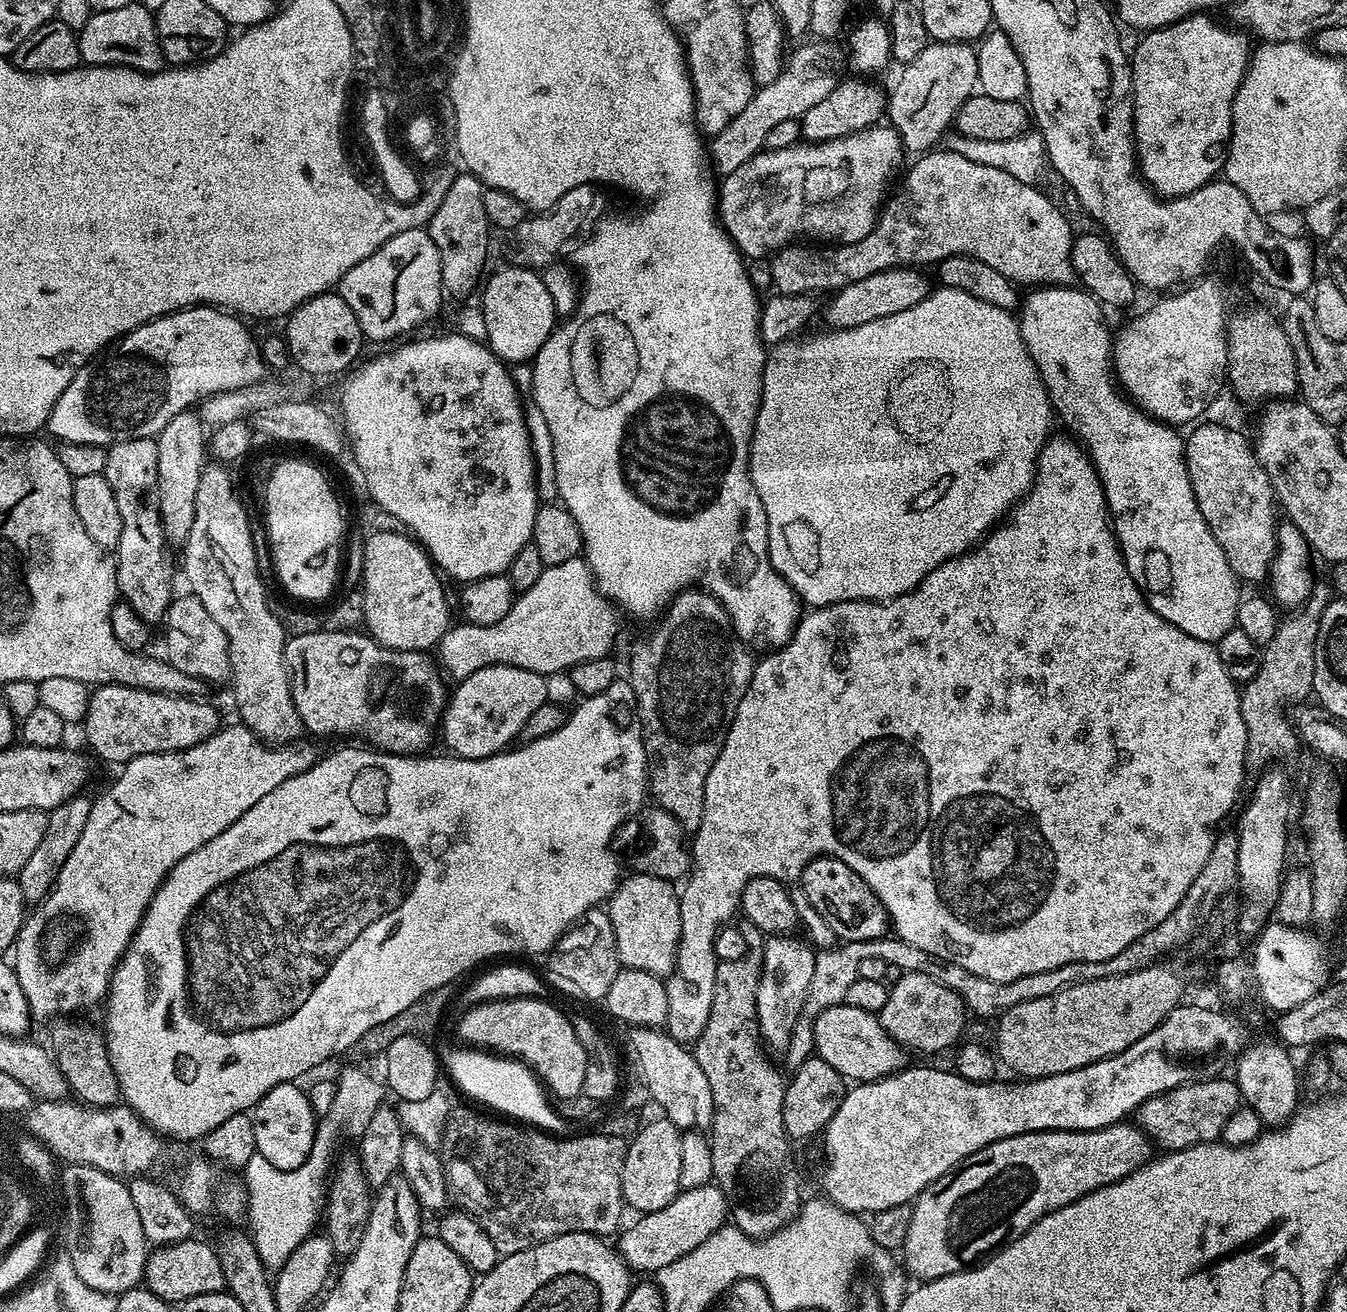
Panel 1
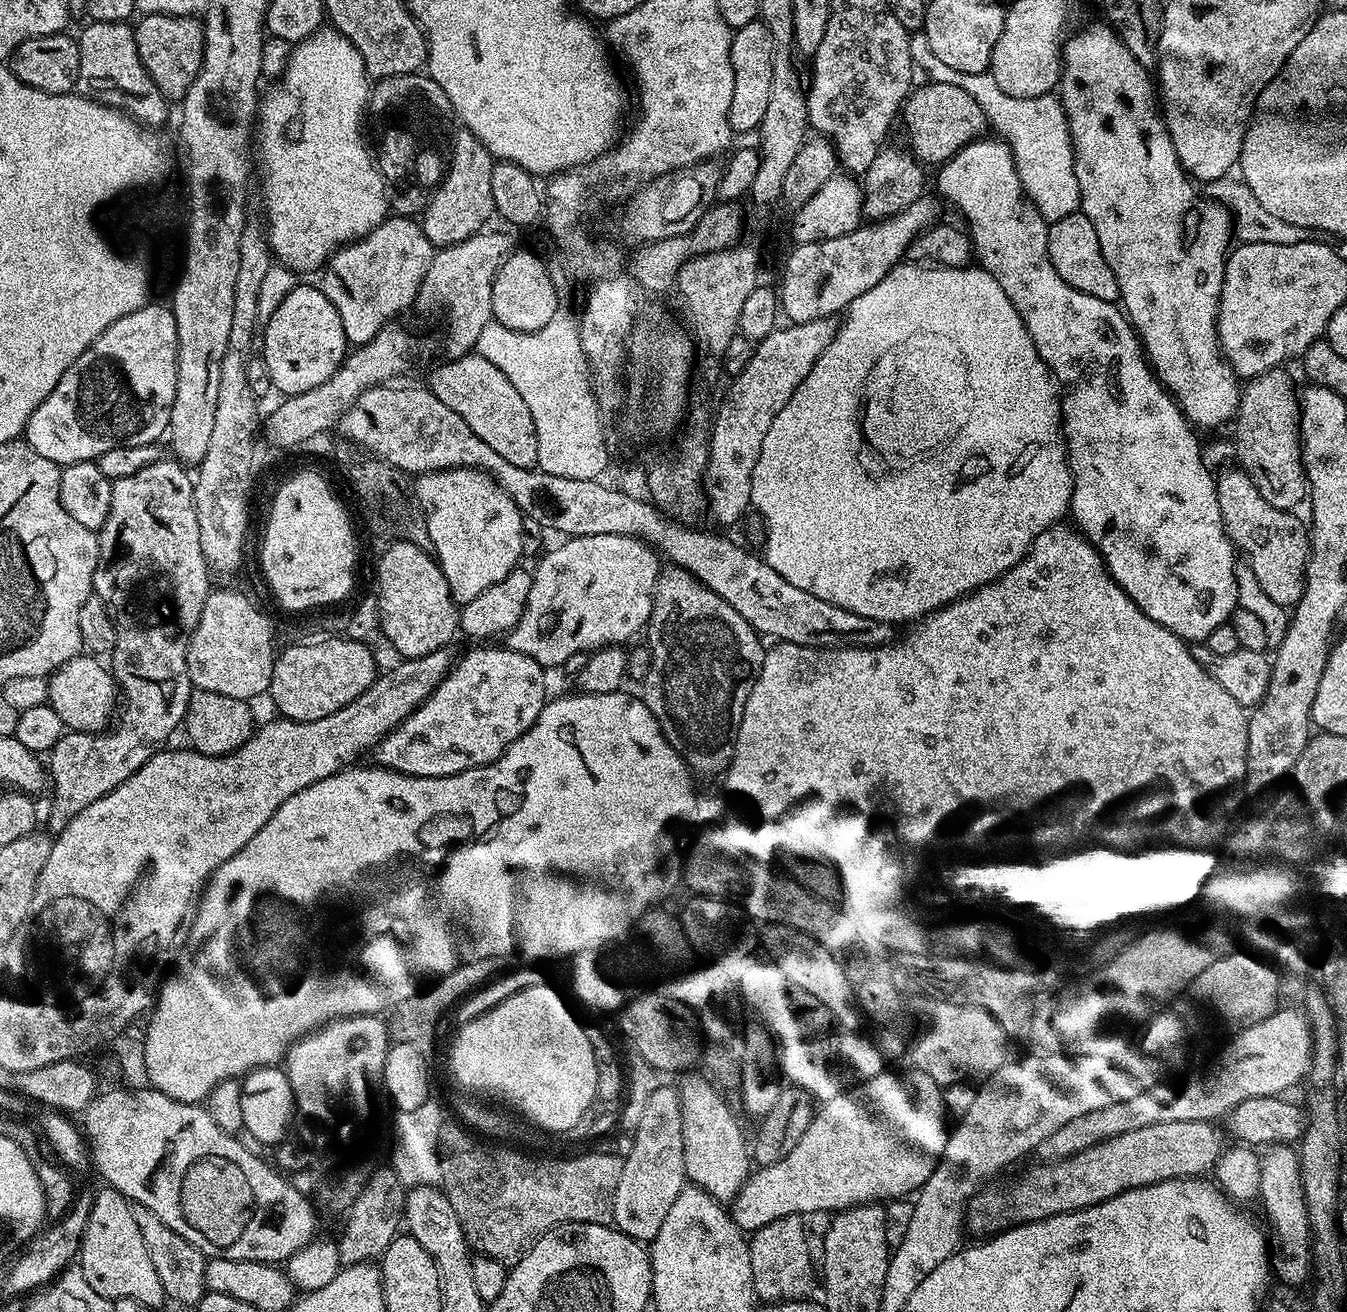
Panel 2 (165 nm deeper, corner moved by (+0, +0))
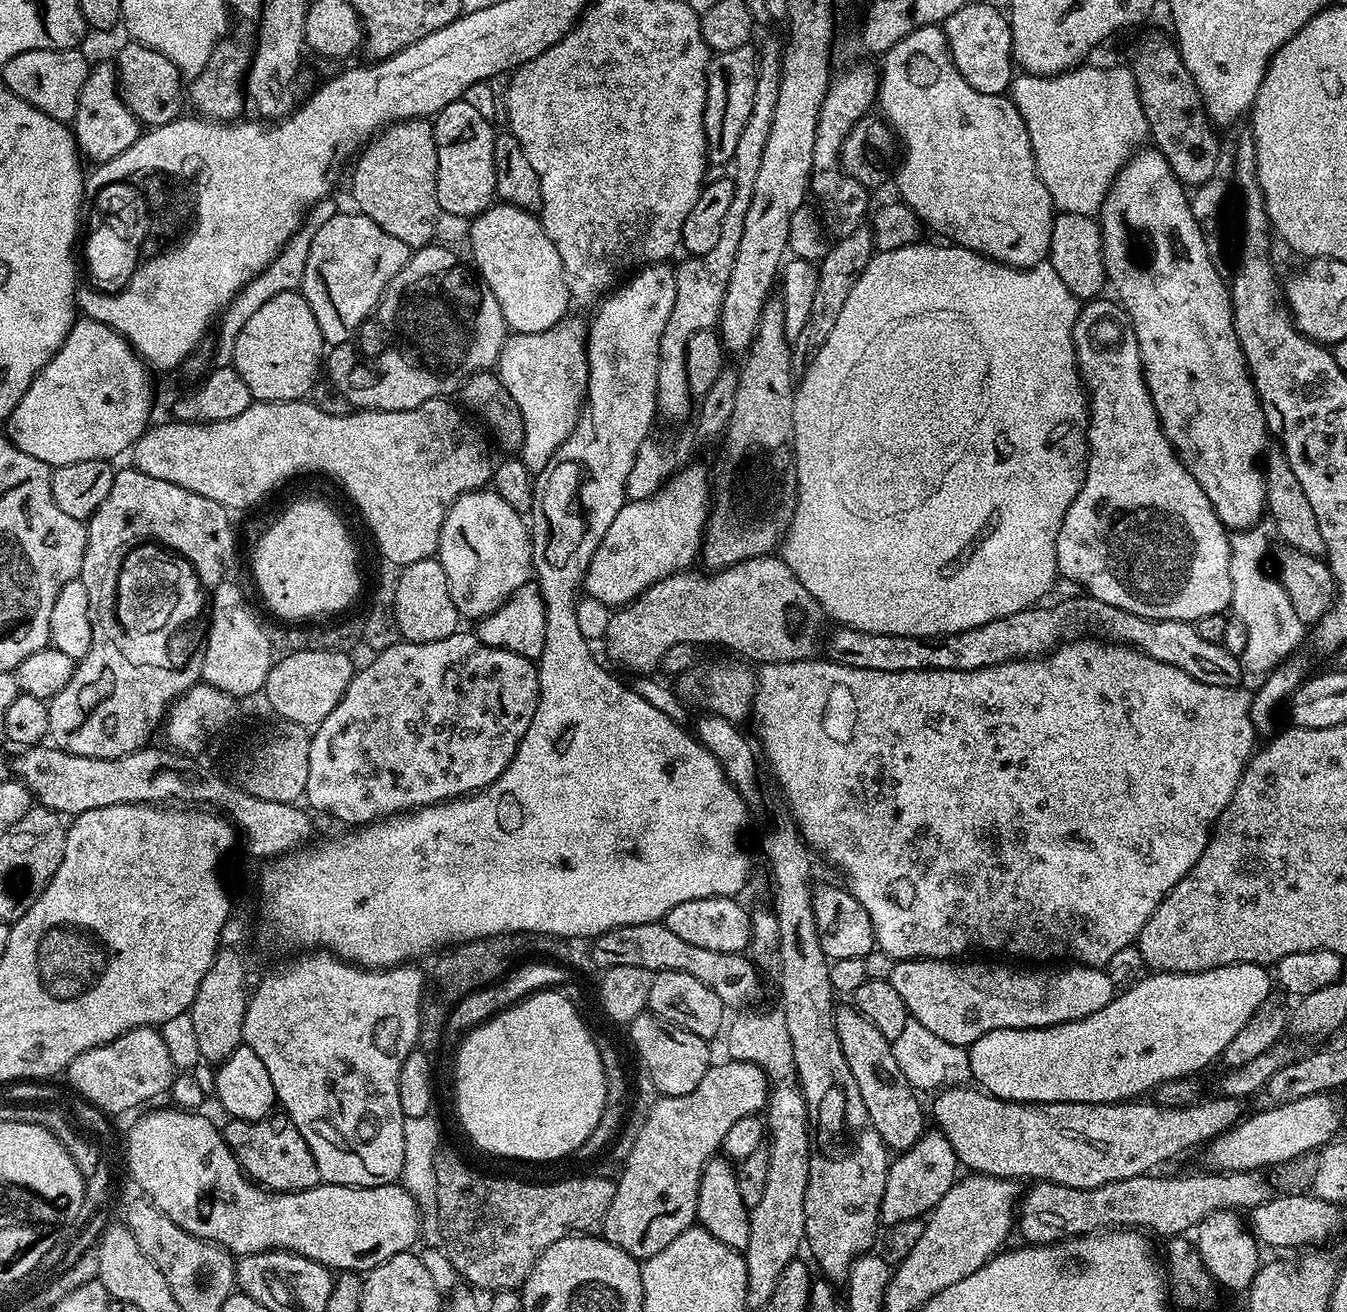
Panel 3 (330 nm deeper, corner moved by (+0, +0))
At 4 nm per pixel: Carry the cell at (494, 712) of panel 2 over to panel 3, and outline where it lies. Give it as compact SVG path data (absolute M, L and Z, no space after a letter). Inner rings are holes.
M464 631L438 642L395 644L375 653L372 661L353 675L338 706L311 733L303 799L308 800L313 813L325 812L348 824L344 826L363 826L386 816L471 796L493 784L510 766L538 706L537 665L522 654L486 646L471 631Z

